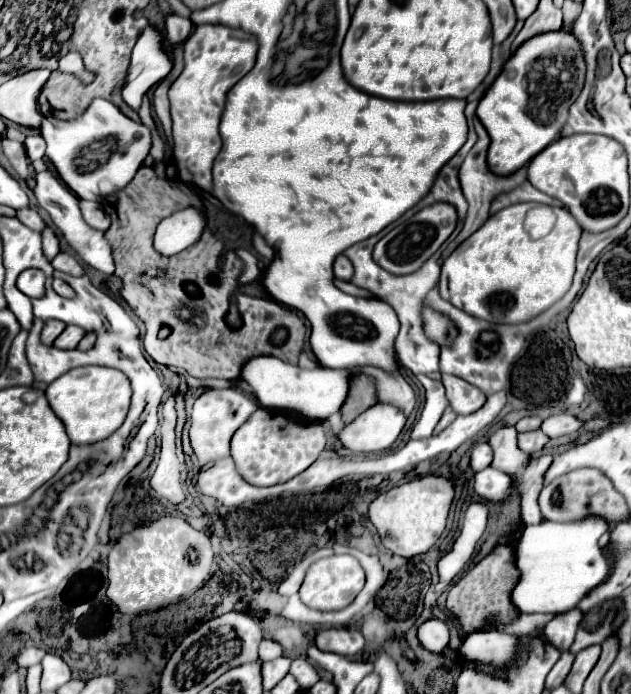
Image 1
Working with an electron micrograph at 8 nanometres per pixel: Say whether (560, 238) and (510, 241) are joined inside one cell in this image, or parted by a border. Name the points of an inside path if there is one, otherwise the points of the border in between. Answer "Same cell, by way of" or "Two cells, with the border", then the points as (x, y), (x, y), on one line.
Same cell, by way of (516, 247)

